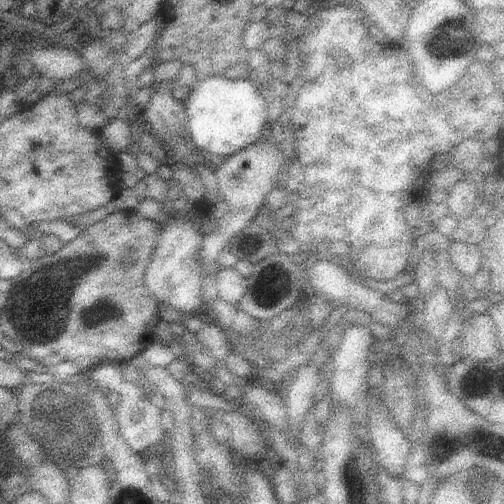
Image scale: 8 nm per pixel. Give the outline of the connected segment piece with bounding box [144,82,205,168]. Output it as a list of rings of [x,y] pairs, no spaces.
[[[164,82],[160,84],[158,88],[154,88],[151,85],[154,93],[151,96],[151,100],[148,106],[144,109],[145,120],[148,122],[150,130],[161,141],[164,142],[164,146],[169,155],[169,161],[180,160],[182,164],[190,166],[190,168],[196,168],[205,156],[203,152],[193,143],[191,136],[189,135],[188,128],[186,126],[187,116],[184,114],[184,108],[182,104],[172,96],[172,84],[170,82]]]

